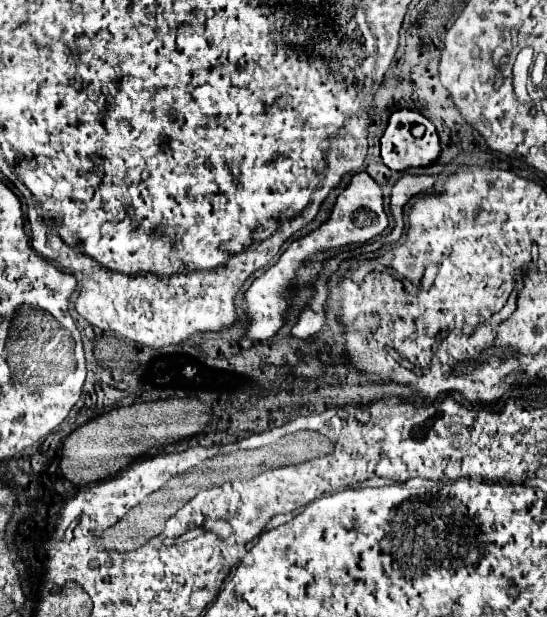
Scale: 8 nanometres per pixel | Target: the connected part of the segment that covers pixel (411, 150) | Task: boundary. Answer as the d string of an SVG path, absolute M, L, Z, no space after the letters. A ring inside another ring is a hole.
M398 108L390 114L388 118L388 124L386 124L386 130L380 138L380 156L384 160L384 164L390 168L390 170L406 170L410 166L428 166L432 164L440 154L440 142L438 142L438 134L436 134L436 128L418 112L418 110L410 110L410 108ZM410 126L422 126L424 128L424 134L420 138L412 136L410 132Z

